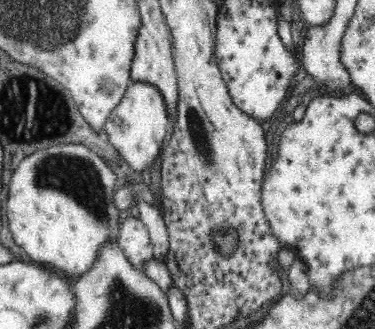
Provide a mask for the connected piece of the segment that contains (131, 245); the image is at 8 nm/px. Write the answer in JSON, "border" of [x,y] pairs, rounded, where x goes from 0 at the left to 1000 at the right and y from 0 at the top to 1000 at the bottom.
{"border":[[[328,660],[312,736],[360,818],[381,818],[381,799],[411,787],[397,699],[371,663]]]}

